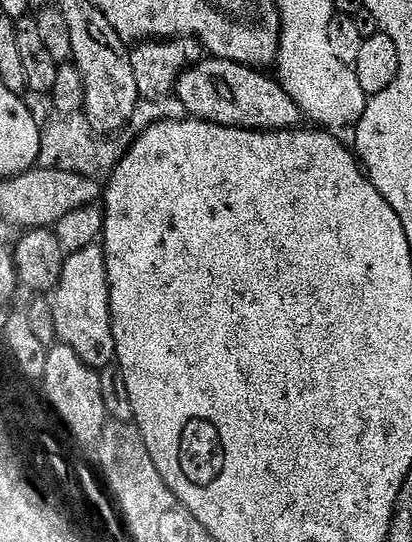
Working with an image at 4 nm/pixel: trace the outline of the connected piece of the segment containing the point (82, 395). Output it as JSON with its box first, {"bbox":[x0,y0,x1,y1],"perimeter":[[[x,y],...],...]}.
{"bbox":[41,343,108,447],"perimeter":[[[56,343],[48,349],[46,368],[41,381],[42,389],[50,395],[57,409],[53,411],[60,419],[73,443],[92,447],[107,425],[108,414],[101,394],[99,372],[79,361],[78,356],[66,345]]]}

